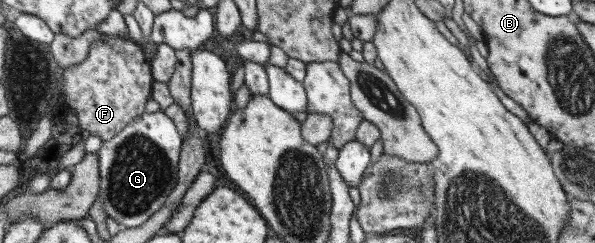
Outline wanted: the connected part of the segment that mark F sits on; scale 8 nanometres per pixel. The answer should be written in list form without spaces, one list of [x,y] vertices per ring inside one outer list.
[[[110,34],[103,35],[102,39],[91,43],[89,54],[87,58],[81,63],[75,66],[70,66],[65,70],[63,74],[63,92],[65,92],[65,98],[67,98],[67,105],[73,108],[77,113],[79,119],[79,126],[82,128],[83,132],[89,131],[91,135],[99,136],[99,138],[105,142],[106,140],[111,140],[117,133],[121,132],[122,128],[125,128],[136,116],[144,113],[145,104],[152,96],[152,70],[148,56],[143,52],[140,45],[133,41],[133,39],[121,37],[121,36],[111,36]]]

